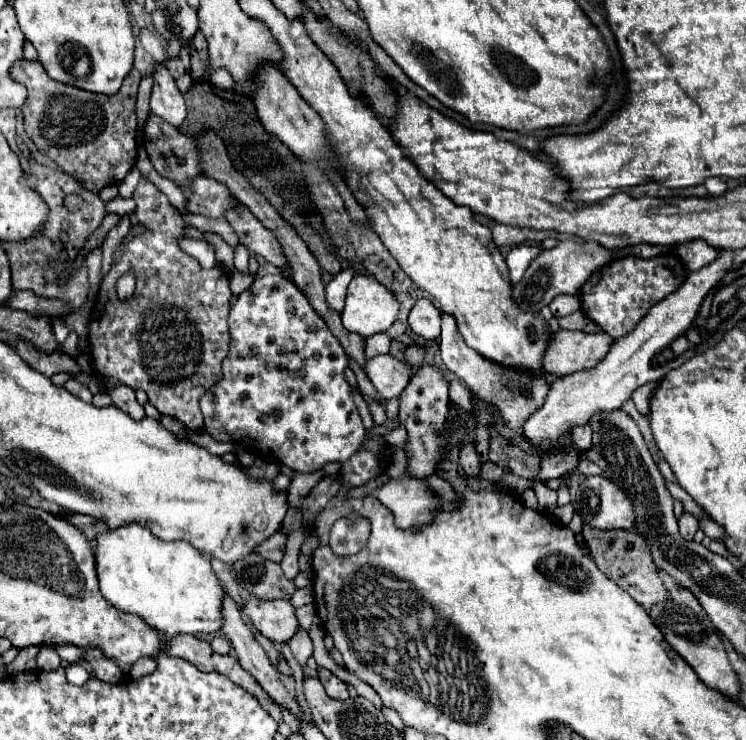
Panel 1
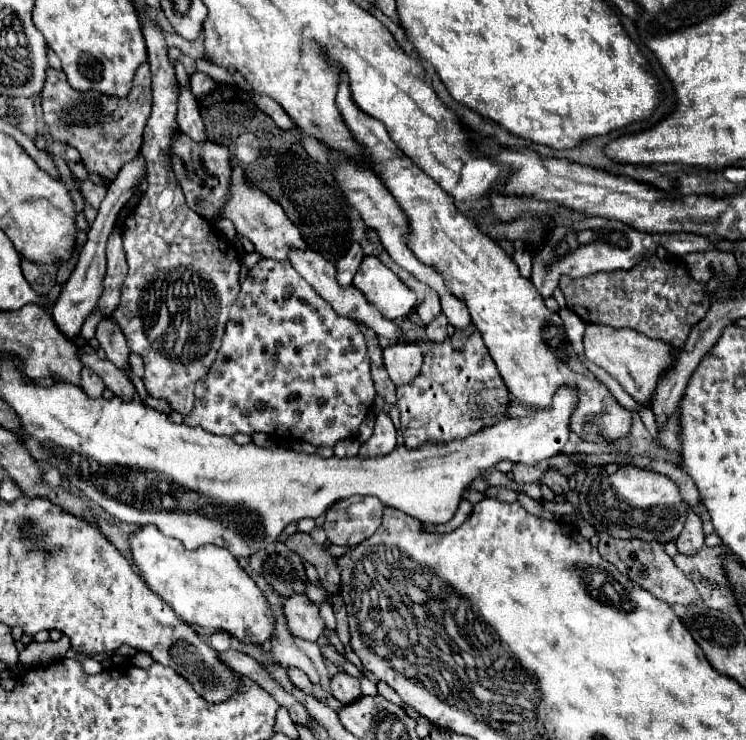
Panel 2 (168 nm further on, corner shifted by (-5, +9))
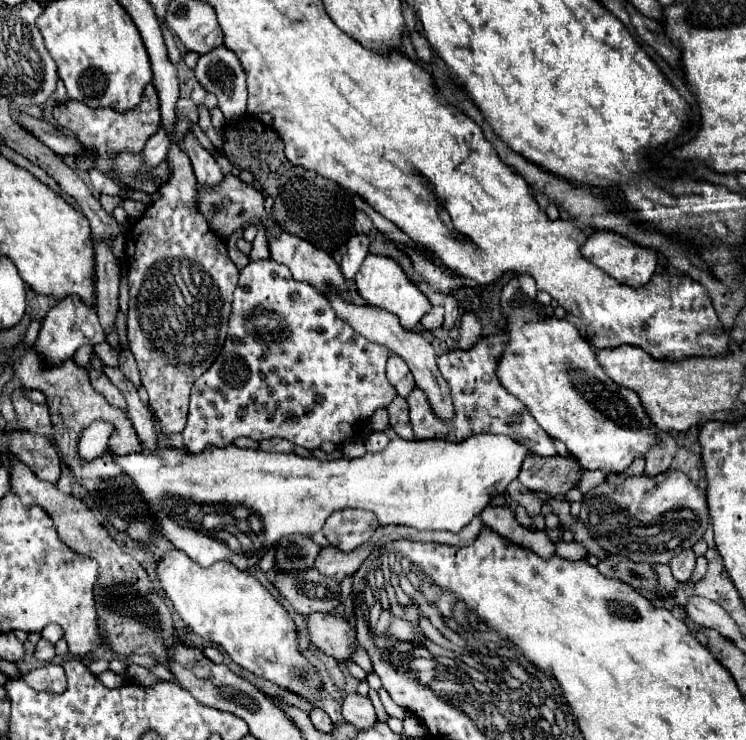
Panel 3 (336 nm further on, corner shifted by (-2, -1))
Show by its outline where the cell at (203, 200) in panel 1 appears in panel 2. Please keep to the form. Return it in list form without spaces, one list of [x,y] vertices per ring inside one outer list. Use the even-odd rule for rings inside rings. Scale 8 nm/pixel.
[[[233,168],[231,184],[229,184],[229,196],[225,198],[225,204],[221,206],[221,218],[229,218],[235,224],[237,234],[251,240],[255,250],[263,258],[287,260],[287,246],[305,248],[305,242],[303,242],[299,230],[287,218],[283,208],[277,202],[273,202],[263,190],[259,190],[257,186],[247,182],[245,172],[241,168]]]

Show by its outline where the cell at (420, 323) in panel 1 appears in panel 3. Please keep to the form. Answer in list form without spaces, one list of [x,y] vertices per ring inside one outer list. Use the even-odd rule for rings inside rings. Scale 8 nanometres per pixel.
[[[434,306],[434,308],[422,318],[420,324],[422,324],[426,330],[436,330],[436,328],[442,326],[442,322],[444,322],[444,308],[442,308],[442,306]]]

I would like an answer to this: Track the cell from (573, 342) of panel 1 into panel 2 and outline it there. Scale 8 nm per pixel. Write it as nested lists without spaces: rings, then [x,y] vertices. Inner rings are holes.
[[[589,324],[583,336],[585,358],[607,370],[627,394],[637,402],[649,402],[659,376],[671,366],[671,346],[663,340],[651,340],[631,328],[611,328],[601,324]]]

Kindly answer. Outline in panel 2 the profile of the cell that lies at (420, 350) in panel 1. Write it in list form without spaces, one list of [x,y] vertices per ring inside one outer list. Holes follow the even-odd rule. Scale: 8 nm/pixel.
[[[443,314],[435,318],[435,322],[425,326],[425,334],[429,342],[443,342],[447,338],[447,318],[443,318]]]

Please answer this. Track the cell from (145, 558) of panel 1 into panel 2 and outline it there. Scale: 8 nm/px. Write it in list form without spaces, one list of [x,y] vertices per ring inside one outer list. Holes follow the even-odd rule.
[[[149,524],[129,536],[129,548],[147,588],[167,602],[185,624],[223,630],[251,644],[265,644],[271,638],[273,616],[263,592],[227,550],[211,544],[187,550],[179,540],[163,536]]]

